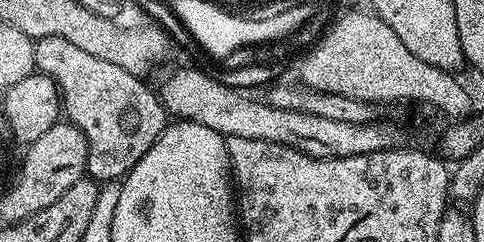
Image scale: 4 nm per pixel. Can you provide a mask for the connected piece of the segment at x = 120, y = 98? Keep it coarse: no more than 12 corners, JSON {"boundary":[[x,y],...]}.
{"boundary":[[65,37],[35,71],[84,134],[86,174],[133,169],[169,126],[154,90]]}

